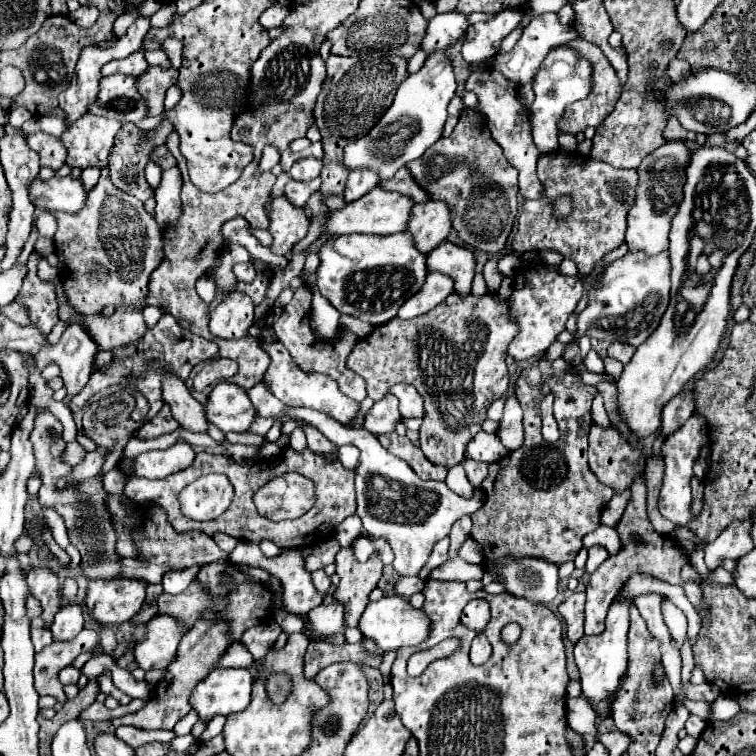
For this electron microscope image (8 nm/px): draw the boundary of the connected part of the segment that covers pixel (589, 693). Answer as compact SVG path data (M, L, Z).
M613 603L607 613L607 629L595 637L583 637L575 645L575 663L581 675L581 695L593 707L599 719L611 715L611 697L619 687L627 669L627 631L629 631L629 607L625 603Z

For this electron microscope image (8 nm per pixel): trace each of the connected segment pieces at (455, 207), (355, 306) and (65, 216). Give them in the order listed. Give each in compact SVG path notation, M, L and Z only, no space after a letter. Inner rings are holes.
M465 111L453 133L439 137L425 157L409 161L407 169L431 199L449 205L451 227L463 243L485 253L501 253L517 215L517 169L507 163L501 147L491 139L486 118L479 112Z
M409 233L341 235L325 241L317 255L317 287L321 295L339 313L367 321L373 327L393 319L399 307L421 289L427 275L425 255L415 249Z
M107 167L101 169L99 183L89 191L85 209L81 209L81 213L55 213L55 217L59 223L59 229L55 233L59 277L65 289L67 303L83 317L79 325L89 329L89 335L93 337L93 341L97 341L99 351L109 351L113 347L121 347L143 337L147 325L141 311L145 307L145 297L149 291L149 277L163 261L163 235L157 221L153 221L153 217L145 211L143 203L137 197L117 189L111 183ZM107 305L117 305L119 309L119 313L115 313L115 317L111 319L101 317L101 309Z

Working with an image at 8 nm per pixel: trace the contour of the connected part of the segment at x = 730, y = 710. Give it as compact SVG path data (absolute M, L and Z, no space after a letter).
M720 695L711 706L711 717L708 722L715 720L727 720L740 712L739 704L735 697Z

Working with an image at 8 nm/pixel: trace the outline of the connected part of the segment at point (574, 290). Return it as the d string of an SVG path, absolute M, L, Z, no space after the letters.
M527 265L515 273L515 285L513 293L509 297L511 303L511 315L517 319L521 331L519 335L509 343L507 355L515 361L541 357L549 345L555 341L555 337L565 329L565 323L573 309L577 307L579 299L583 295L583 283L579 277L563 277L559 275L551 265Z

